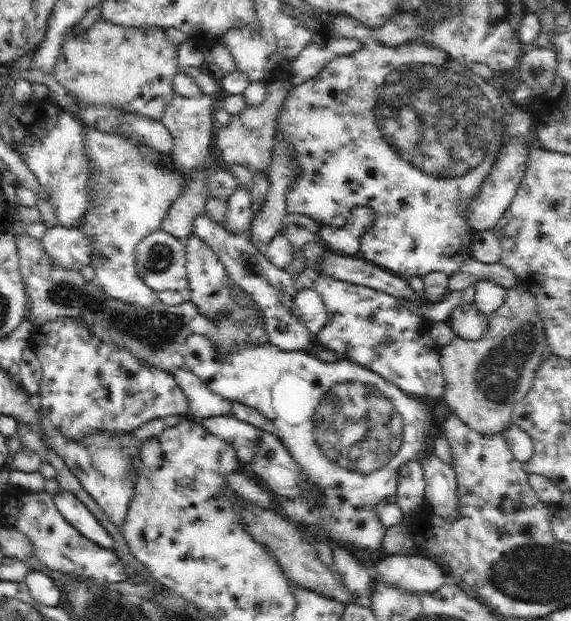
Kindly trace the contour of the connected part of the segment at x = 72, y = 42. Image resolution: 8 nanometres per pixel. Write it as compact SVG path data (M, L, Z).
M102 19L84 33L64 41L54 77L81 105L104 105L161 120L176 96L173 80L178 72L177 45L164 34L164 29L126 27Z

